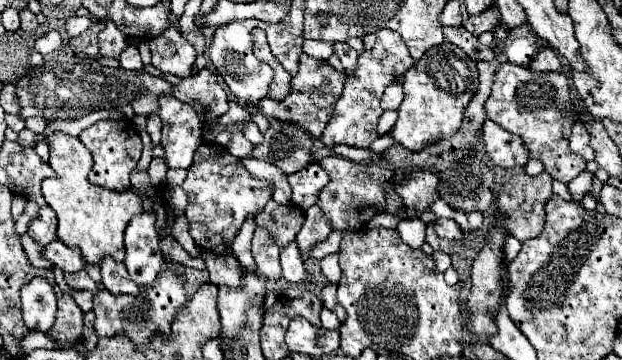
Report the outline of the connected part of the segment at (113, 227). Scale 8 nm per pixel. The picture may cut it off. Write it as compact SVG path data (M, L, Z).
M55 132L47 138L47 142L51 150L49 164L57 172L57 180L43 180L43 196L59 218L57 238L69 246L79 246L89 264L99 264L107 254L113 256L117 262L123 262L123 232L129 220L143 212L141 198L135 194L133 188L125 192L115 192L91 184L87 180L91 172L91 152L79 138L65 132Z

